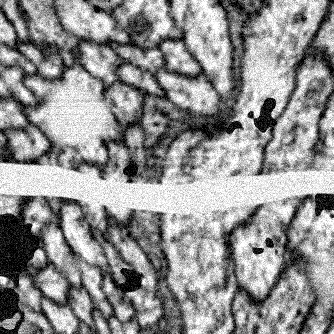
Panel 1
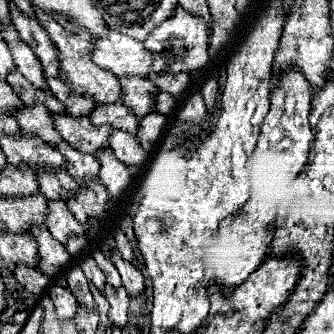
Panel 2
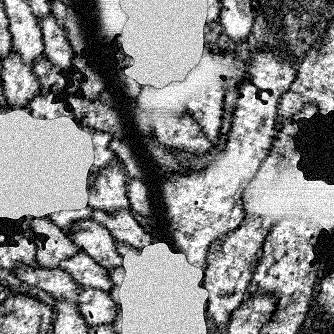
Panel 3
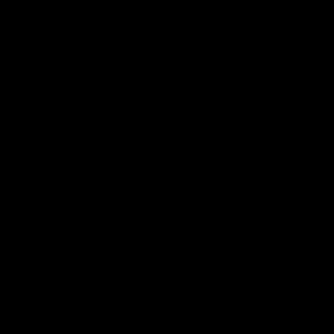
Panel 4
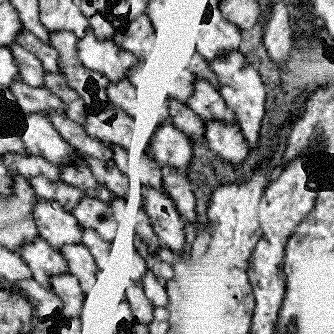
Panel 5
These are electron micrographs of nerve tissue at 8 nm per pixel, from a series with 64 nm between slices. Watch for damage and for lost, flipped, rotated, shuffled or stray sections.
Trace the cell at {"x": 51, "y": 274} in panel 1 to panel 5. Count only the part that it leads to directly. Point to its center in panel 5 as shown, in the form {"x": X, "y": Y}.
{"x": 66, "y": 286}

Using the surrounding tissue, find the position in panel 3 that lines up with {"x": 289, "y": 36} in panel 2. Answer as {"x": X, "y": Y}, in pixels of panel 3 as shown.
{"x": 307, "y": 64}

